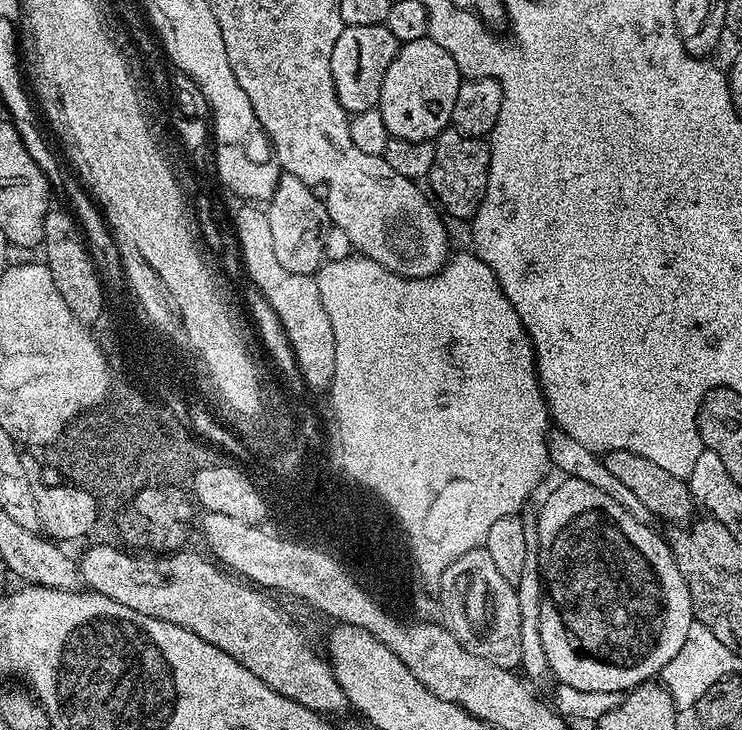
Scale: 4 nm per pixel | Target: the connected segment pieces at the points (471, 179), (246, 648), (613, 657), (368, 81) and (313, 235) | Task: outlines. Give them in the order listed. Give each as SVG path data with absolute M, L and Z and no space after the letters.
M451 126L444 129L434 141L434 166L430 166L426 184L435 203L449 217L456 220L471 221L482 198L486 194L486 178L490 174L490 150L487 139L467 136Z
M92 544L80 558L78 556L80 579L91 591L106 594L106 598L114 598L114 602L122 602L122 606L138 610L138 614L150 614L150 618L174 622L174 626L182 626L198 634L198 638L206 638L210 646L218 646L218 650L230 654L230 658L246 666L250 674L262 678L266 686L310 710L321 714L349 711L347 694L336 681L331 663L324 656L316 656L315 650L304 641L303 634L264 597L267 595L263 591L233 578L227 571L217 567L207 555L199 556L189 550L160 555L133 554L120 548L112 544Z
M564 478L562 482L544 500L544 505L538 508L536 521L538 522L538 542L540 543L540 562L538 571L544 579L544 601L538 608L540 618L540 633L542 634L542 646L544 647L544 660L552 667L552 672L559 683L566 686L574 686L574 690L602 690L613 694L624 694L636 688L639 684L651 681L659 677L670 658L682 650L686 642L686 630L694 622L692 614L692 599L688 593L686 582L678 570L676 560L672 556L669 541L664 540L655 532L655 527L648 527L633 519L622 506L614 502L609 495L604 494L589 482Z
M384 23L378 26L350 26L338 34L338 42L334 42L334 54L330 54L330 70L334 78L334 90L338 94L338 102L344 111L351 114L377 107L382 94L382 78L386 78L386 70L390 70L390 62L394 62L398 42L394 34L390 34Z
M284 174L266 204L278 263L290 270L290 274L313 275L320 271L320 265L325 261L326 236L333 222L323 199L312 192L315 192L313 185L302 182L302 178Z

